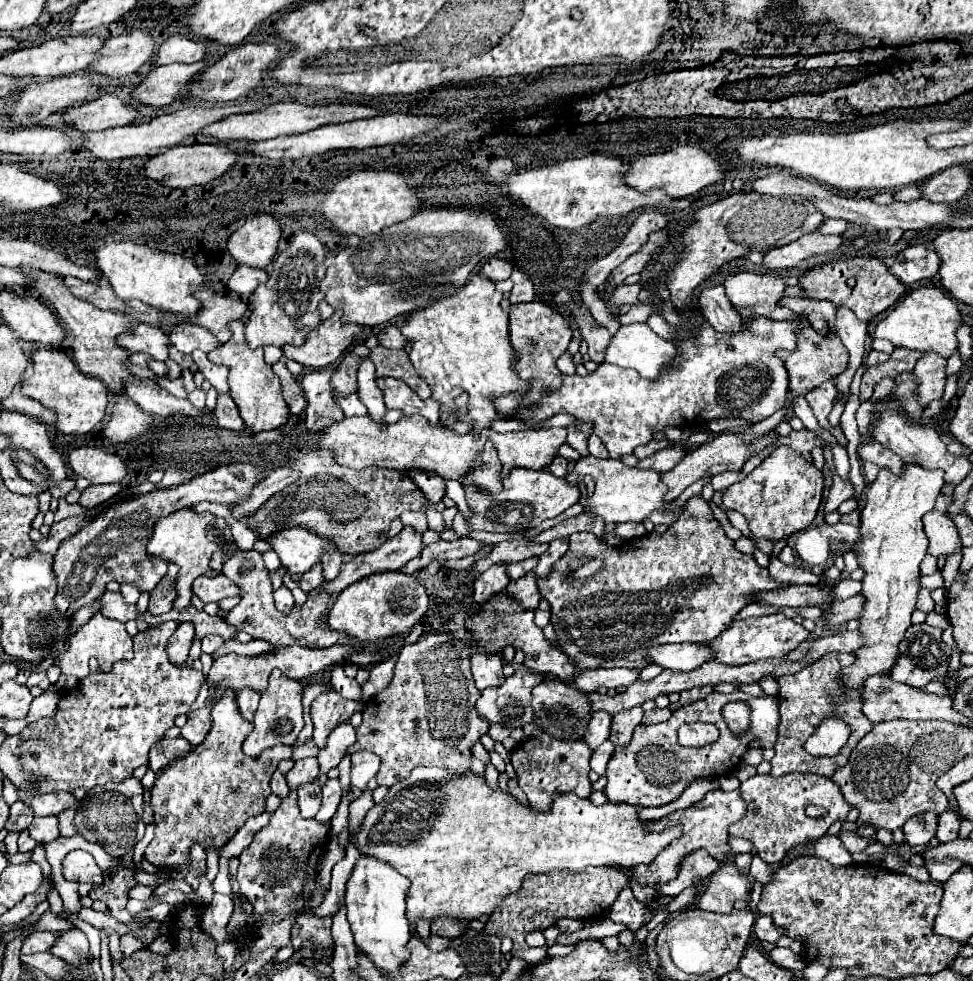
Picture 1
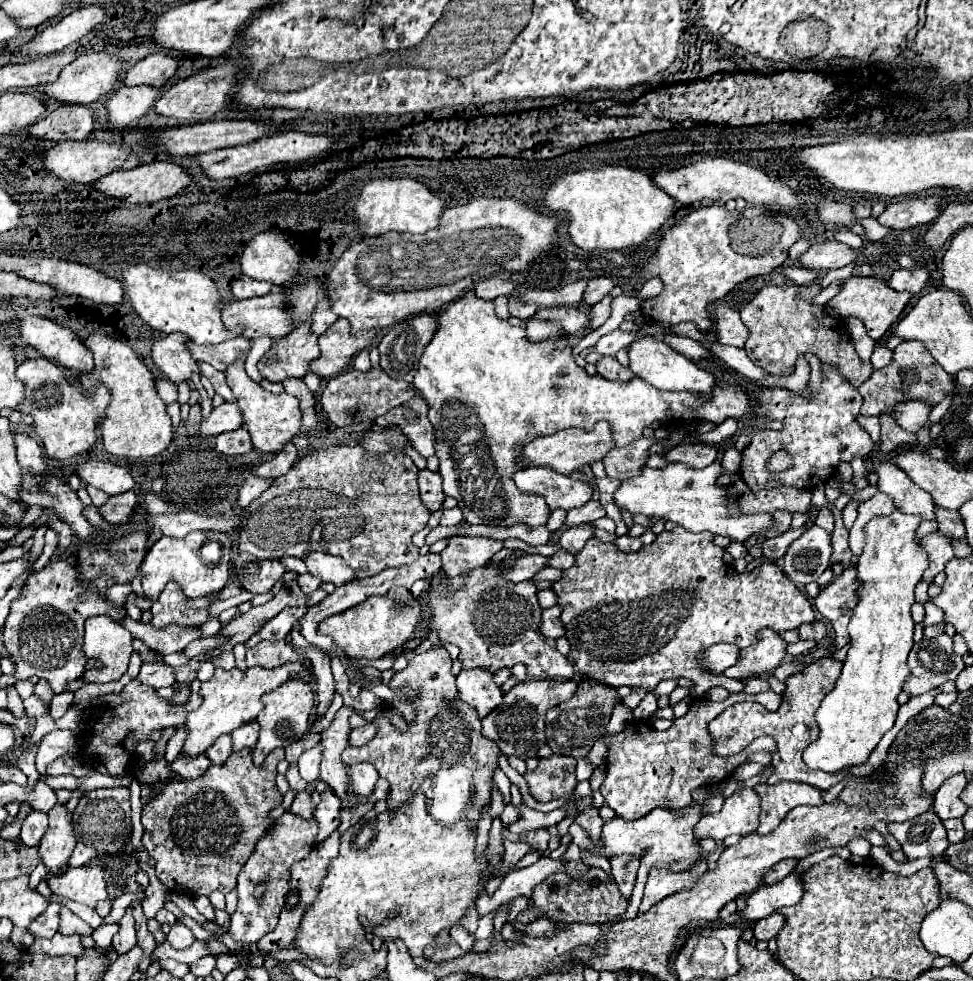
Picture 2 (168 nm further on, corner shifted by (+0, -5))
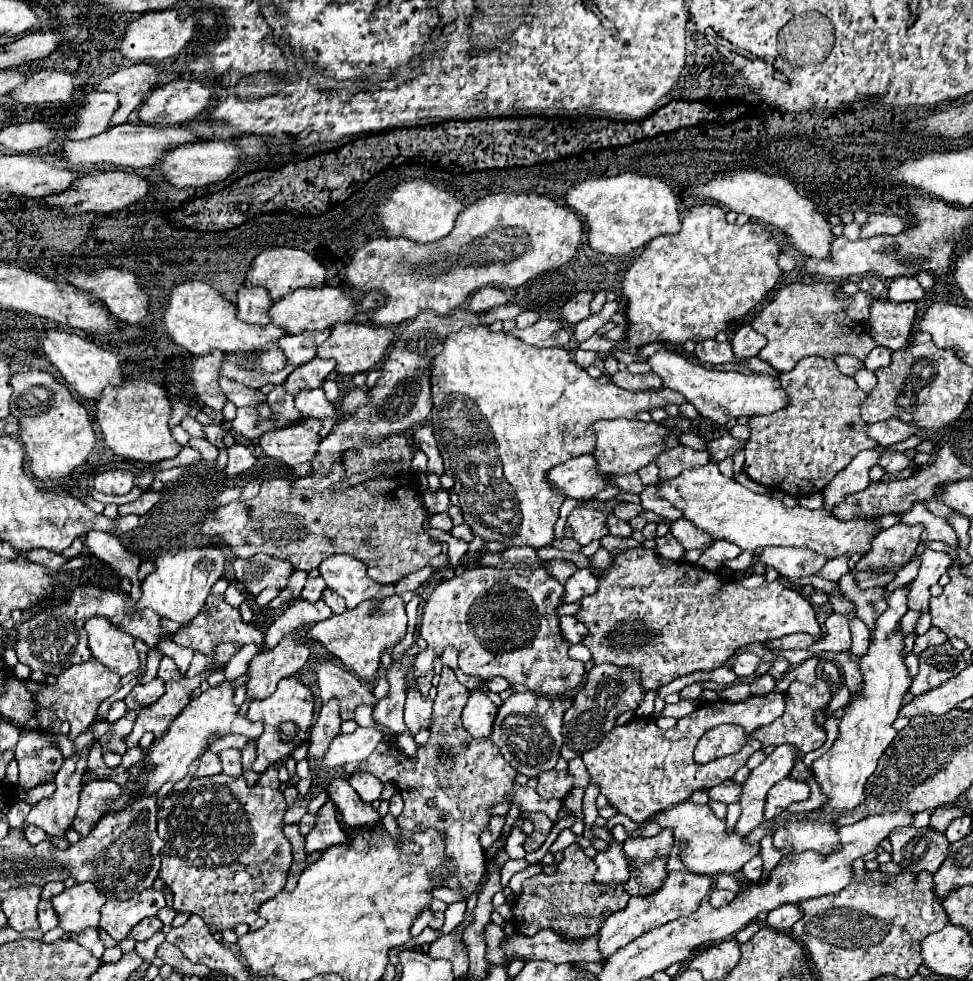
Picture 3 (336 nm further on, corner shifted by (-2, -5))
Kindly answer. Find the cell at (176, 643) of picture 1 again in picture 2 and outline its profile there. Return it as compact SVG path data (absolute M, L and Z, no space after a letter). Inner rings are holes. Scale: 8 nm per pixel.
M157 660L155 664L143 662L137 680L145 686L151 686L151 688L159 690L163 686L173 686L175 684L175 674L173 674L173 668L169 664L165 664L163 660Z

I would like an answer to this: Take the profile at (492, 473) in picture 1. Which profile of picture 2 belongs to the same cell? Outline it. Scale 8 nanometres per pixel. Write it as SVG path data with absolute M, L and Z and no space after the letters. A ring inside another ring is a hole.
M473 290L441 312L441 328L423 352L413 384L429 406L429 422L435 428L435 456L441 464L439 474L443 476L445 496L453 496L457 500L467 524L505 528L515 524L527 524L529 528L547 524L551 510L545 498L533 492L521 492L513 484L513 474L521 470L517 464L521 450L539 436L549 436L571 426L593 428L597 420L609 420L615 432L615 444L625 446L637 440L643 434L643 428L651 426L655 420L665 424L669 420L695 418L721 424L725 418L749 418L753 410L753 402L747 392L743 392L739 384L731 382L717 384L713 398L703 400L689 392L661 392L641 378L633 378L629 382L611 382L599 374L589 376L575 364L565 338L559 342L531 344L525 336L525 328L511 326L509 322L501 320L495 314L495 304L491 300L479 300Z

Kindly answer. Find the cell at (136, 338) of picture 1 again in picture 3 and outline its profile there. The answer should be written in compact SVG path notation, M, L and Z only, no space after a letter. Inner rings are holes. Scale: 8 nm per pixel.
M211 352L211 356L189 356L189 362L191 362L189 378L199 400L211 406L213 410L221 410L223 404L227 402L225 394L217 384L221 352Z

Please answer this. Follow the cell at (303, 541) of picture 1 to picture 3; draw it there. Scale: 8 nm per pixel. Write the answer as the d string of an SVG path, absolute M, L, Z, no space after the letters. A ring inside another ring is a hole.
M349 554L329 556L319 566L319 574L327 582L327 588L343 596L347 608L355 608L363 600L381 600L395 594L391 584L377 584L365 570L365 564Z

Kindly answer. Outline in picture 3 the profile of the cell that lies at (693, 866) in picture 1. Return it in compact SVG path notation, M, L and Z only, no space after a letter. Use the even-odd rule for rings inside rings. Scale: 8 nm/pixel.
M667 872L663 884L657 890L653 890L651 894L645 894L645 896L631 896L629 904L623 910L607 916L607 920L601 928L601 938L599 938L601 954L607 958L613 952L617 952L619 948L623 948L623 944L629 944L631 940L635 940L635 936L649 932L649 928L663 926L671 920L677 920L679 916L689 916L691 912L695 912L699 908L699 902L707 894L711 882L713 882L711 876L699 876L699 874L691 874L691 872Z

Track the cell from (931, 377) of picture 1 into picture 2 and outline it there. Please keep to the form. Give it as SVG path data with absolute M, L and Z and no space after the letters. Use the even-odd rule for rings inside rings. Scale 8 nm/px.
M911 400L911 402L901 402L901 404L897 404L891 412L893 412L895 422L897 422L903 430L907 430L907 432L919 432L919 430L925 426L931 408L929 408L927 404L919 404L919 402Z

